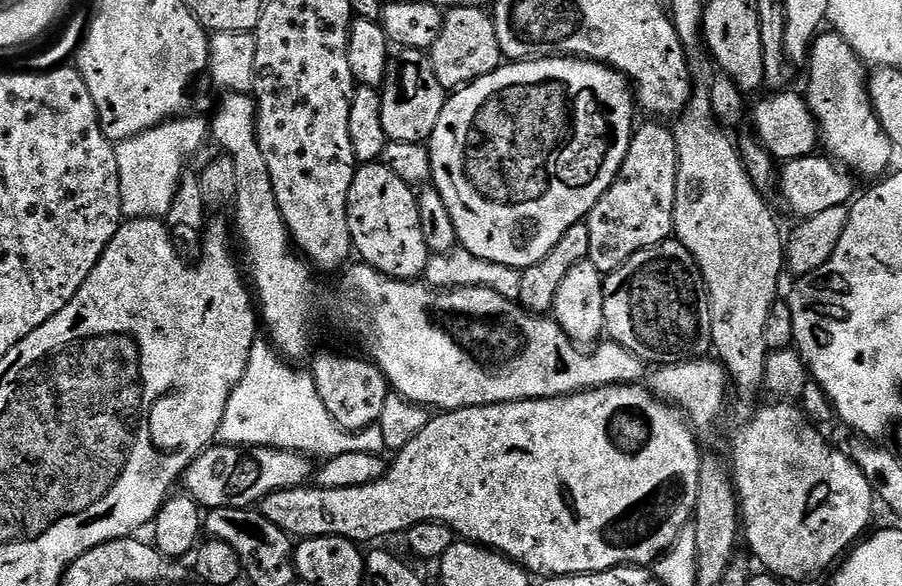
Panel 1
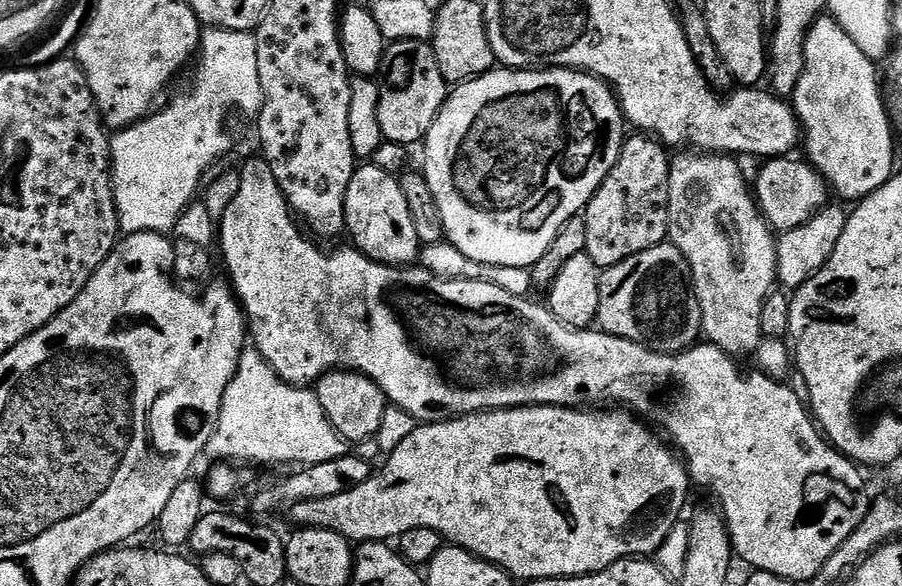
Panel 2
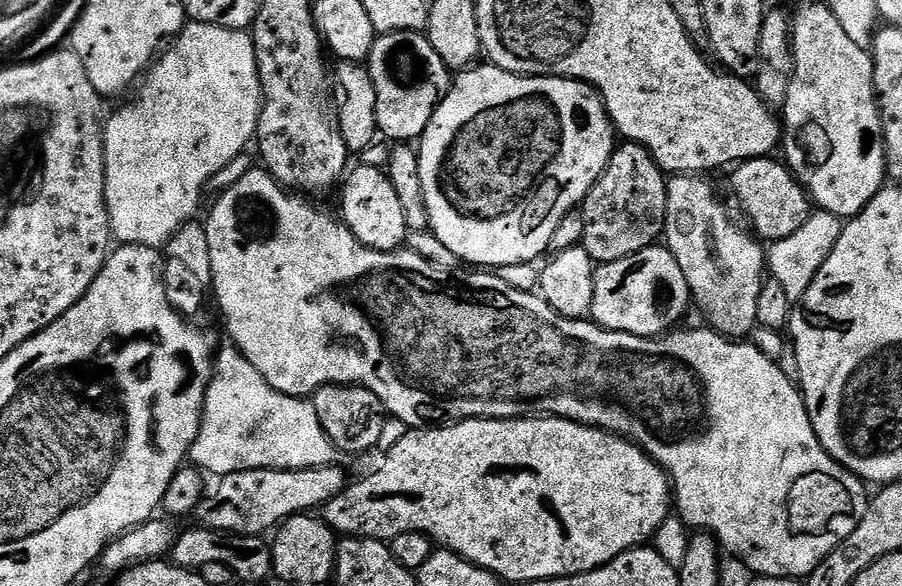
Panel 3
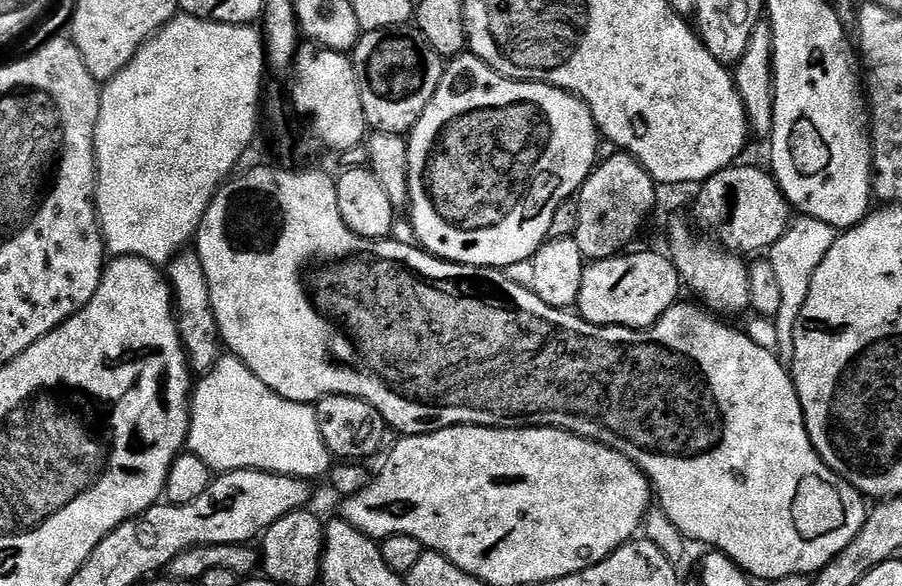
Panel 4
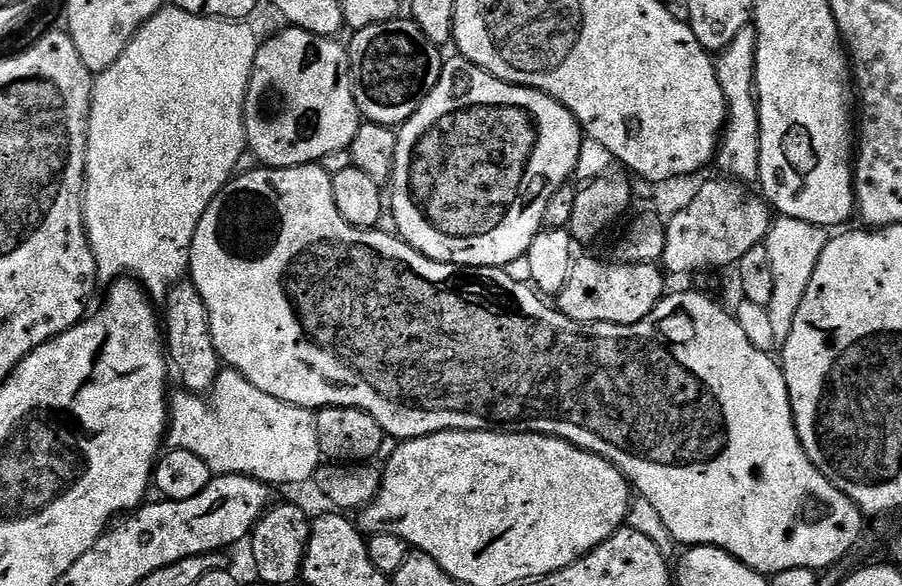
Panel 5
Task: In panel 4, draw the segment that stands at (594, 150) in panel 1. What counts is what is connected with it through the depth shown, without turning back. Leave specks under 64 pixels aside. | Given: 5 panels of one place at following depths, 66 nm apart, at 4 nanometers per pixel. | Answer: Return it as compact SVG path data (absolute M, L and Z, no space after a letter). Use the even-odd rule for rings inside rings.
M461 54L447 61L442 82L434 98L430 98L430 106L422 110L422 118L418 118L407 137L410 154L410 221L419 245L431 256L437 256L439 260L449 260L451 264L469 264L479 268L501 270L512 263L531 260L536 251L544 245L544 241L549 239L548 231L550 222L554 222L554 213L557 212L558 206L562 206L562 202L573 199L579 193L580 187L598 163L598 157L601 155L600 144L602 145L600 130L590 110L577 96L549 84L537 84L531 80L510 80L471 54Z

